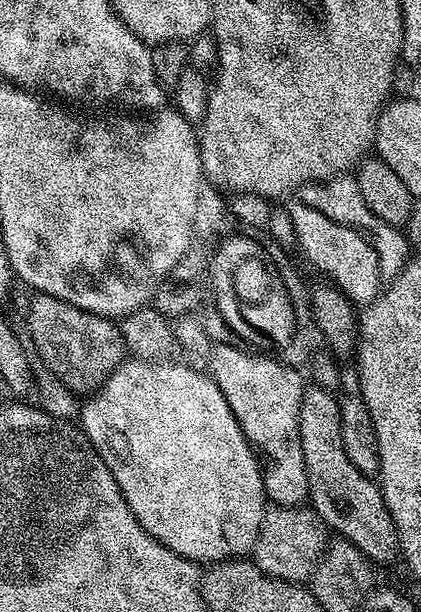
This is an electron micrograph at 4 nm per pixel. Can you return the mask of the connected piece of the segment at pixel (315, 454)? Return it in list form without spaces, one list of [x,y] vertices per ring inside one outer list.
[[[314,386],[308,387],[303,394],[301,402],[301,418],[299,419],[301,430],[301,450],[305,454],[305,470],[309,482],[310,507],[315,509],[316,514],[327,524],[328,529],[336,537],[353,542],[361,554],[365,554],[372,565],[391,564],[400,555],[399,535],[395,529],[393,518],[387,509],[387,503],[383,497],[383,490],[372,477],[366,476],[349,458],[343,449],[341,442],[341,410],[339,400],[332,393],[326,392],[323,388]]]

